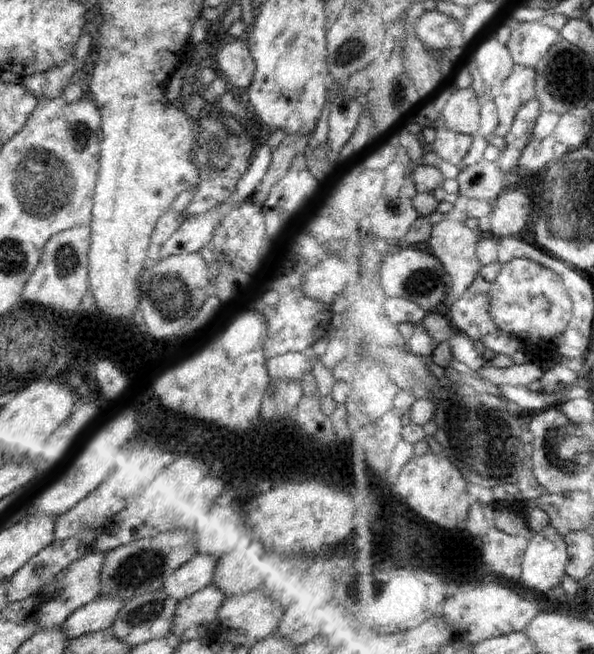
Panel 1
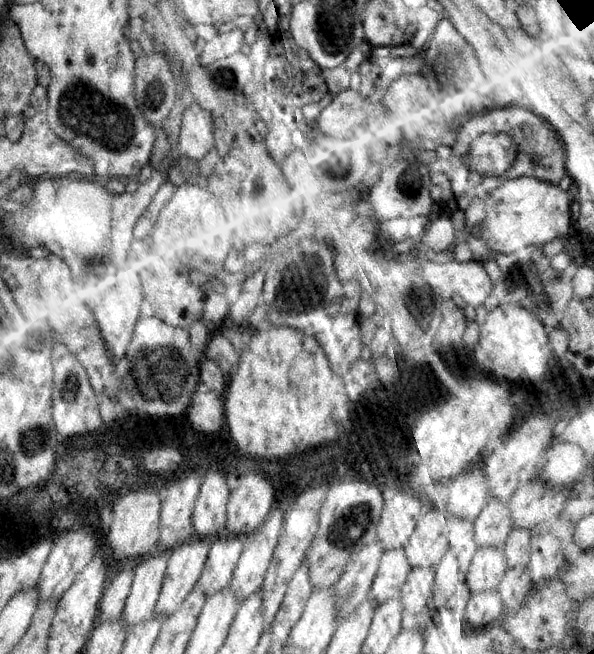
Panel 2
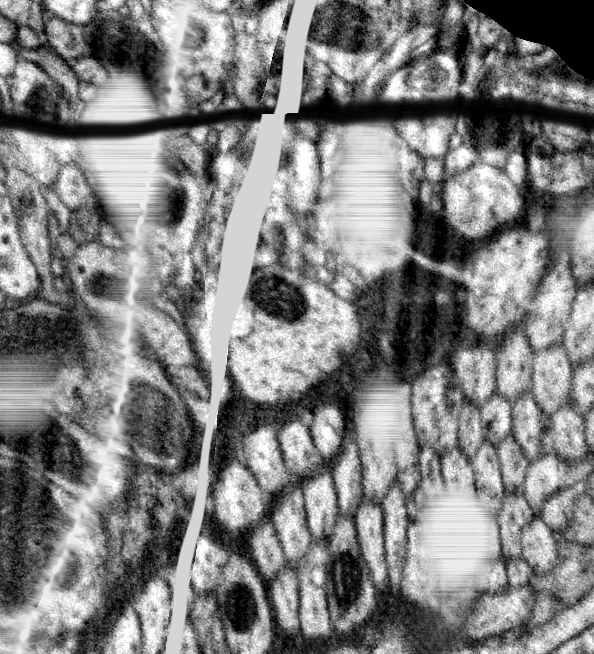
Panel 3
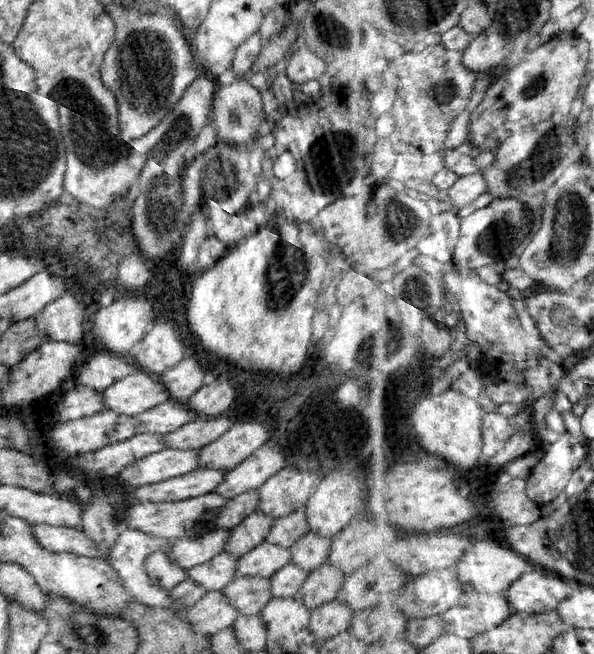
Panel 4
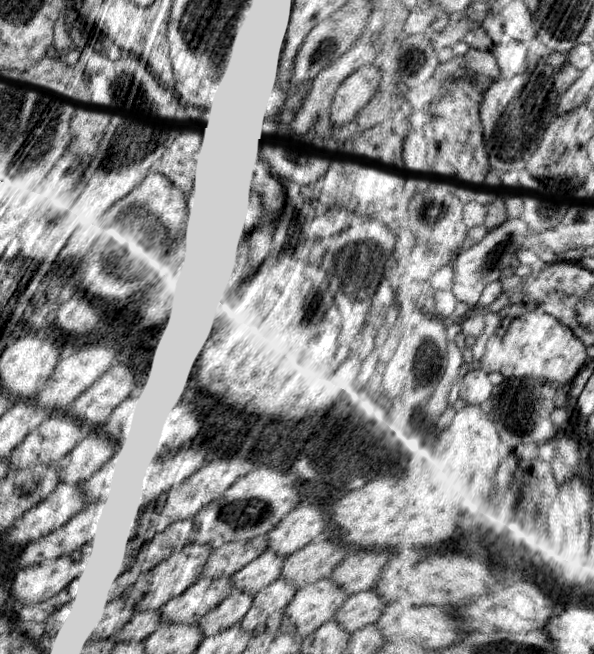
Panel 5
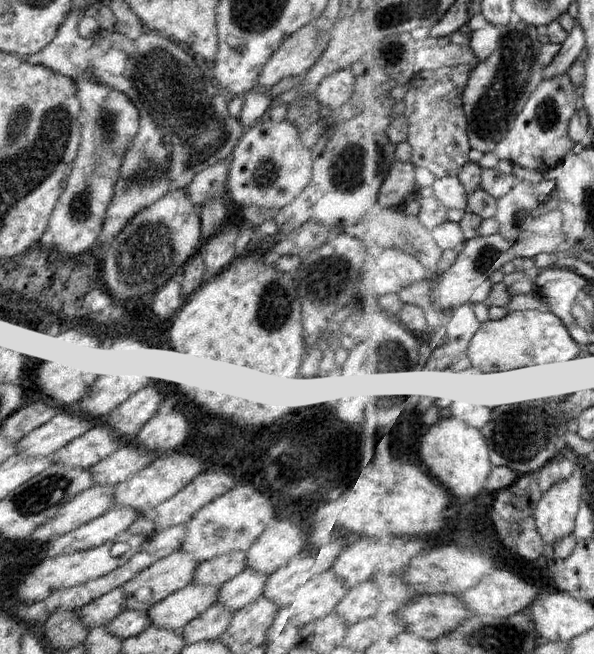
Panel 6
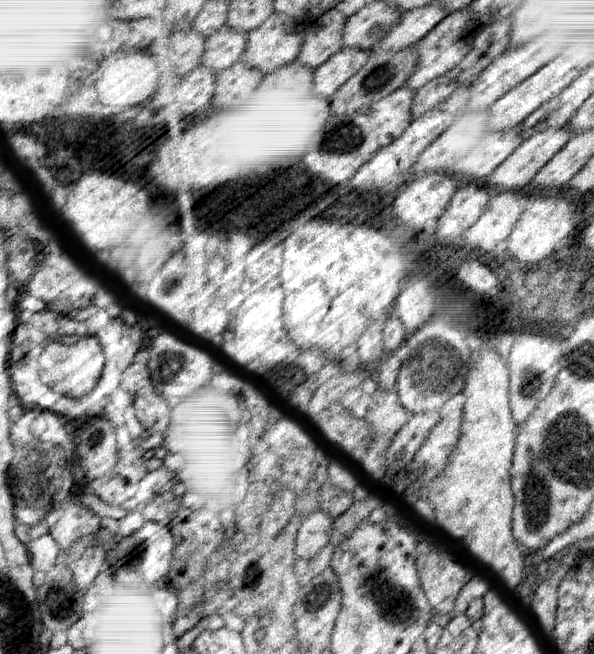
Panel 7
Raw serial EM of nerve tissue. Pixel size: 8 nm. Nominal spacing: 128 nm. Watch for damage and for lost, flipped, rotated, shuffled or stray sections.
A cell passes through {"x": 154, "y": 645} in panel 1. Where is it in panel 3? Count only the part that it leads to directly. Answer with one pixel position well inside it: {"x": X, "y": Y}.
{"x": 548, "y": 474}

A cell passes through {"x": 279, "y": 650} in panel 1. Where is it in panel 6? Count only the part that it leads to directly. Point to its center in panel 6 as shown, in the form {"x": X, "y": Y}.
{"x": 324, "y": 635}

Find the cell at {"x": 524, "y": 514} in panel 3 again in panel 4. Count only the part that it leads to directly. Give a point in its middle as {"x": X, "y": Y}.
{"x": 248, "y": 595}

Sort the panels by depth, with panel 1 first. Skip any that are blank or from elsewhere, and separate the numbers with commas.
1, 7, 2, 5, 6, 3, 4

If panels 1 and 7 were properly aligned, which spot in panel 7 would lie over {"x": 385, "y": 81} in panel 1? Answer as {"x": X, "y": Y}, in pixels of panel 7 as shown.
{"x": 268, "y": 578}

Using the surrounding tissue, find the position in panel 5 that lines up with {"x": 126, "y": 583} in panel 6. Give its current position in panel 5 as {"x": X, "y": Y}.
{"x": 160, "y": 573}

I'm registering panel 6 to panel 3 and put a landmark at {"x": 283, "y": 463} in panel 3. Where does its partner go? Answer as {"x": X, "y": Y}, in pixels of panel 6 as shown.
{"x": 129, "y": 395}

